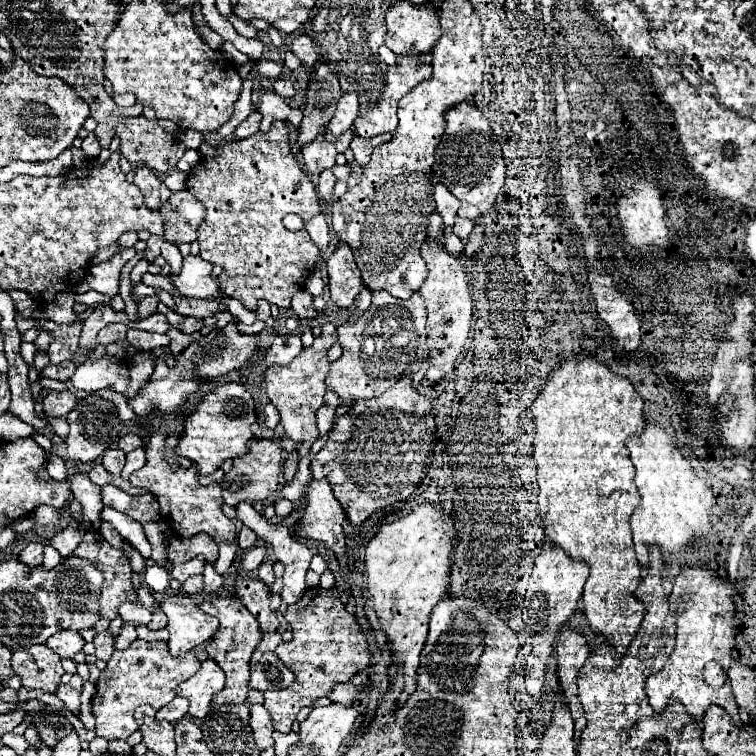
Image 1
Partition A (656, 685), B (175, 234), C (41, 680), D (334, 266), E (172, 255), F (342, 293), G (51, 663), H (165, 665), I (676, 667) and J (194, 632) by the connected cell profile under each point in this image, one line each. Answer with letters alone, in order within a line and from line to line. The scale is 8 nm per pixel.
A I
B
C G
D F
E
H
J

